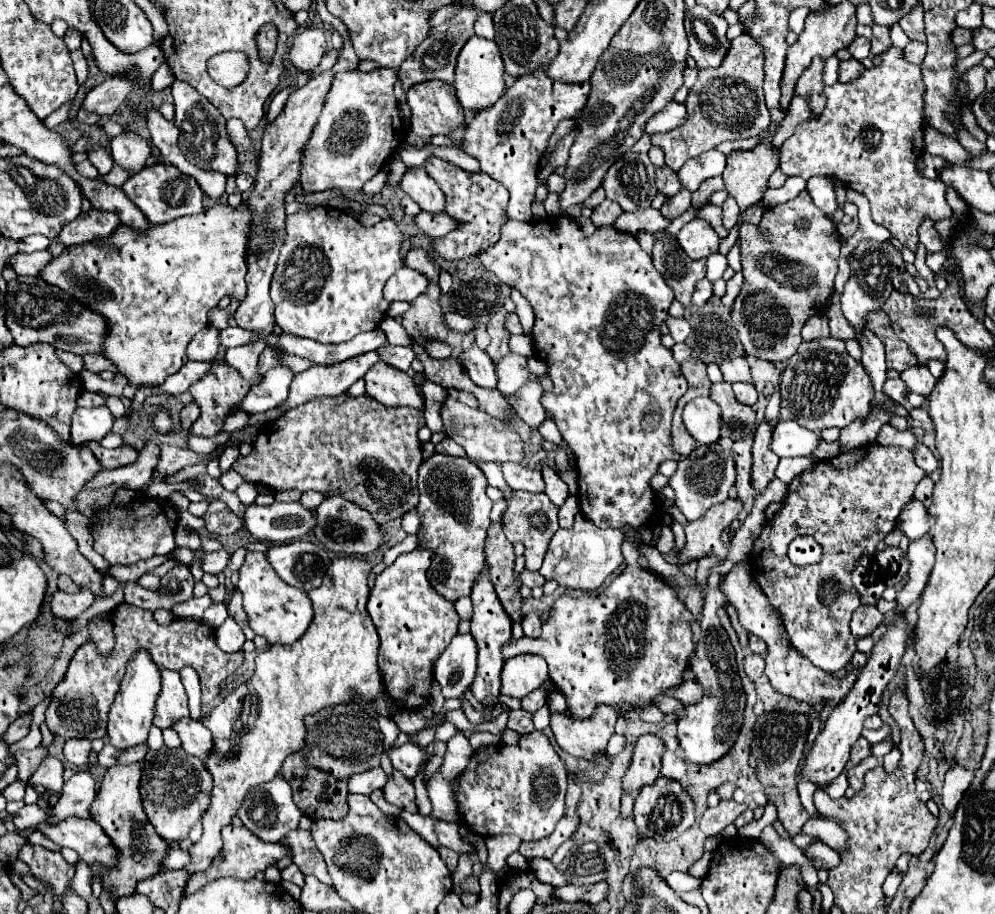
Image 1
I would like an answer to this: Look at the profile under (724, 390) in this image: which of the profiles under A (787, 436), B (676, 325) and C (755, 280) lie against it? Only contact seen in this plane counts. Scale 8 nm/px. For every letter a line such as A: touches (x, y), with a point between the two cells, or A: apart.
A: apart
B: apart
C: apart

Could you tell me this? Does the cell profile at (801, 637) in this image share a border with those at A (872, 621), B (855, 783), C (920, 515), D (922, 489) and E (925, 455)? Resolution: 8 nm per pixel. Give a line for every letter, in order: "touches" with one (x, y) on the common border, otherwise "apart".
A: touches (850, 622)
B: apart
C: touches (900, 512)
D: touches (916, 486)
E: touches (917, 463)

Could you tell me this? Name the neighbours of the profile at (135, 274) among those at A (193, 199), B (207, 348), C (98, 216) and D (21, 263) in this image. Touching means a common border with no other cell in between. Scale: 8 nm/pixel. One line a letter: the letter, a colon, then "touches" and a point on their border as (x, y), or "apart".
A: touches (176, 218)
B: touches (190, 341)
C: touches (96, 238)
D: touches (44, 266)

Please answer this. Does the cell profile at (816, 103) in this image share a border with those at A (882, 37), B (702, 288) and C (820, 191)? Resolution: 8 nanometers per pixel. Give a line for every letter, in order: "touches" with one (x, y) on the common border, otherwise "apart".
A: apart
B: apart
C: apart

